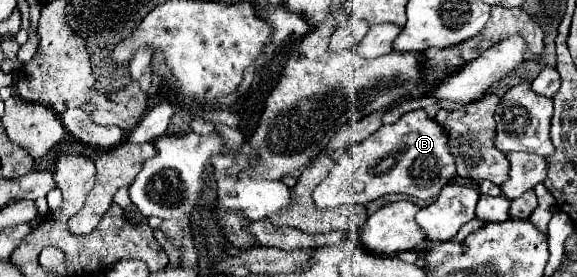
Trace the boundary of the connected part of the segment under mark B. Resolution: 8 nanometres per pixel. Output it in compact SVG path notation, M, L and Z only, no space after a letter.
M424 109L404 113L396 123L382 125L366 141L350 145L330 175L314 189L314 203L322 209L343 209L340 205L364 205L388 193L404 193L420 199L436 197L440 187L456 175L454 157L446 141L446 131Z

